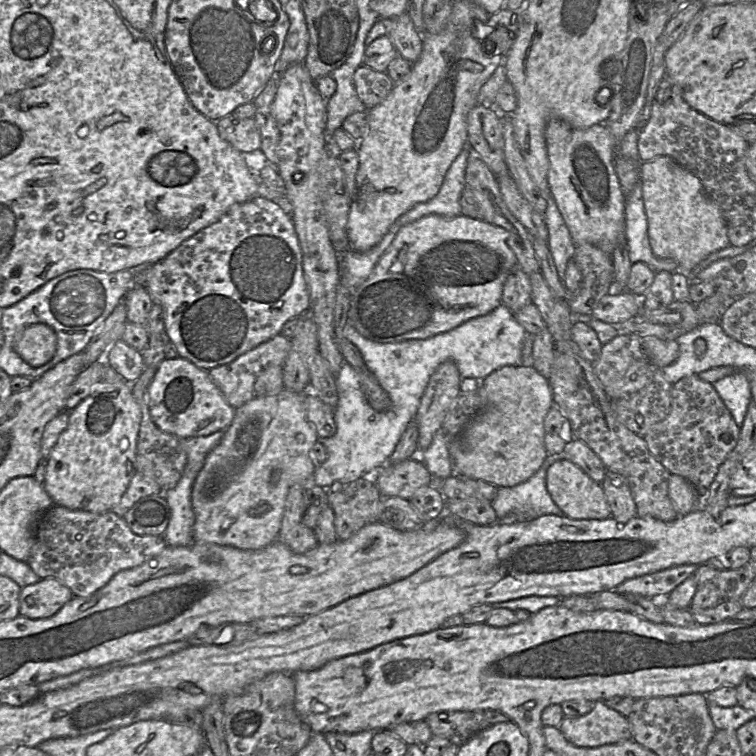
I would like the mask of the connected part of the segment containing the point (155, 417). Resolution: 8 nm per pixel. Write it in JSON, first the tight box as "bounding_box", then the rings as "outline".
{"bounding_box":[148,357,236,439],"outline":[[[181,357],[165,359],[160,363],[149,385],[148,395],[152,421],[160,430],[180,439],[225,431],[231,425],[236,411],[211,380],[208,371]]]}

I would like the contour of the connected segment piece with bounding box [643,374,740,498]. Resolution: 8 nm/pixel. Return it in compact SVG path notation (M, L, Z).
M698 374L680 379L672 385L671 410L665 419L652 425L643 439L651 455L670 473L683 477L690 482L701 498L710 489L719 467L735 448L740 435L740 427L723 403L713 384L701 380Z

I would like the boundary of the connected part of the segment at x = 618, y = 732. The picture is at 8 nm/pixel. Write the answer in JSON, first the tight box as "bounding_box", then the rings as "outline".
{"bounding_box":[558,701,632,747],"outline":[[[604,701],[594,702],[591,711],[583,716],[564,716],[558,728],[578,747],[599,747],[632,739],[627,717],[609,708]]]}

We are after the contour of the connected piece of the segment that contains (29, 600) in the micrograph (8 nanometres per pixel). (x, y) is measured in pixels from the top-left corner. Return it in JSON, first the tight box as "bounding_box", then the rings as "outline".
{"bounding_box":[19,578,74,619],"outline":[[[45,578],[22,588],[19,613],[29,619],[49,618],[74,597],[72,591],[53,578]]]}

